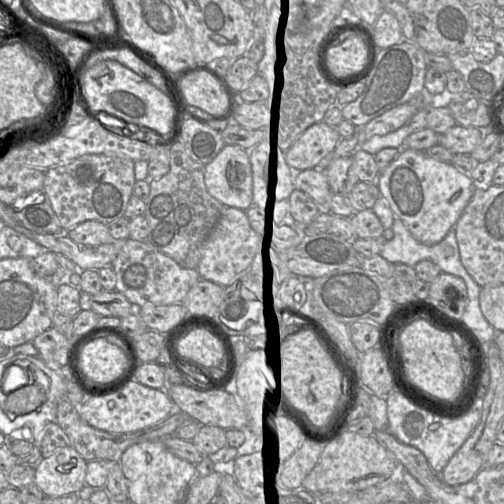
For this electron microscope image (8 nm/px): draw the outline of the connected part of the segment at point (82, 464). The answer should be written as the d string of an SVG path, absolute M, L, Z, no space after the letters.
M73 447L61 448L37 464L34 485L46 497L78 495L86 486L87 464Z

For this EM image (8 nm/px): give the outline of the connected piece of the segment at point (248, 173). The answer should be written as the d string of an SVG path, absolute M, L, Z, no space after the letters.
M226 145L216 158L205 166L205 184L208 192L226 207L246 211L253 205L252 167L249 150L239 145Z

